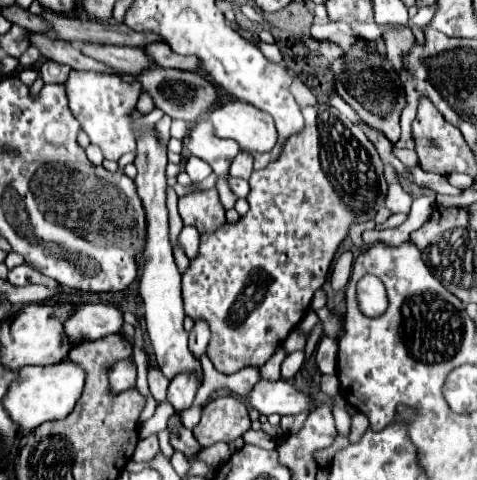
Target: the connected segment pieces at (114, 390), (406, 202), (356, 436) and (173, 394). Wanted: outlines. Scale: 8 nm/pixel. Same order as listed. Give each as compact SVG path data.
M133 357L117 361L109 369L109 391L111 391L111 395L119 395L121 391L135 387L135 379L137 379L137 367L135 367Z
M387 165L384 169L384 175L387 177L388 191L385 198L385 205L392 214L405 213L408 214L411 208L411 199L409 195L403 191L398 180L398 174L391 165Z
M355 413L351 419L351 435L349 435L349 443L357 443L361 439L361 435L369 429L369 421L363 413Z
M181 373L177 375L167 389L167 401L175 407L175 411L185 411L191 407L195 393L197 393L197 377L191 373Z

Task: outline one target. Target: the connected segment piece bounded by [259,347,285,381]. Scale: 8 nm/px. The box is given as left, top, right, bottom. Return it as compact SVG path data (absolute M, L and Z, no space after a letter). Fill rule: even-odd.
M279 347L279 349L275 351L275 355L271 357L271 361L267 361L267 365L259 367L259 375L261 375L261 379L267 379L267 381L279 381L279 379L281 379L279 365L281 365L283 359L285 359L285 351Z

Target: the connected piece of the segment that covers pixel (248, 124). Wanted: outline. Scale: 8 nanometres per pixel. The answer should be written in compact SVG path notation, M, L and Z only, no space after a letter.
M229 101L209 113L209 121L219 137L233 139L241 149L251 153L271 151L277 143L277 129L273 117L243 101Z

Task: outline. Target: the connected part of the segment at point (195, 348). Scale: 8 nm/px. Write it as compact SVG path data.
M197 319L191 333L189 333L189 349L195 353L195 357L201 357L201 353L207 351L209 343L209 325L203 319Z

